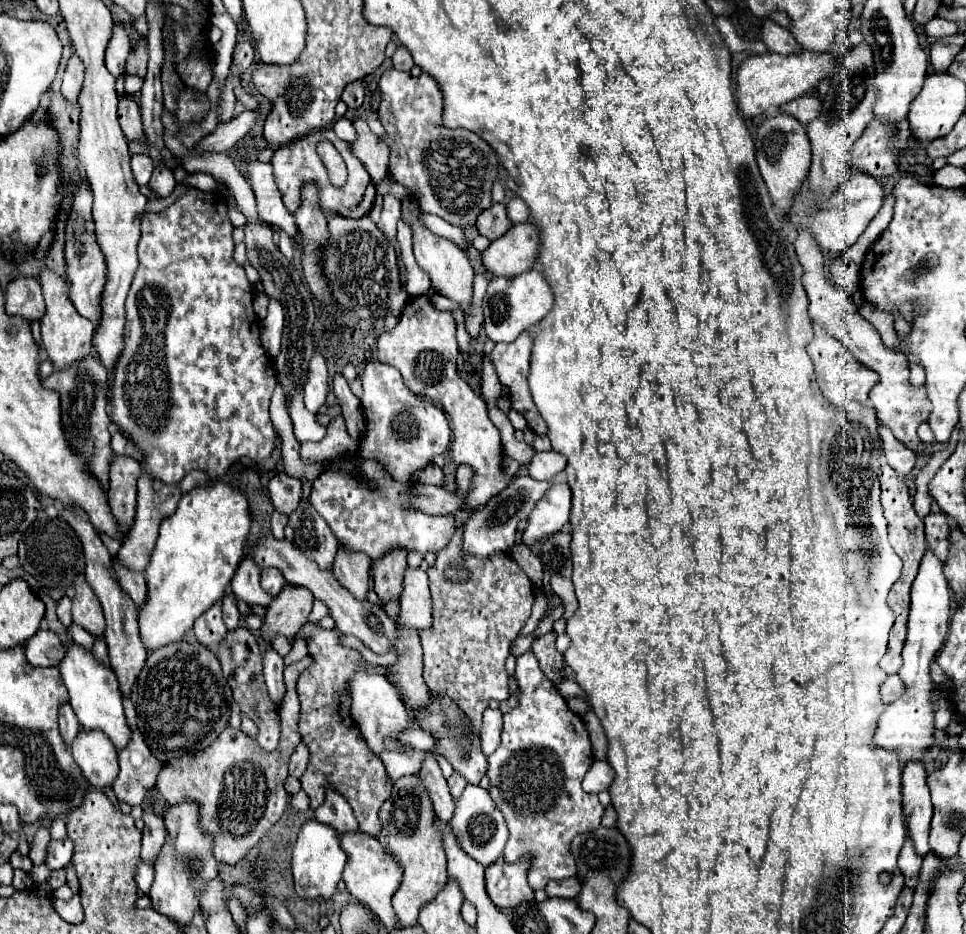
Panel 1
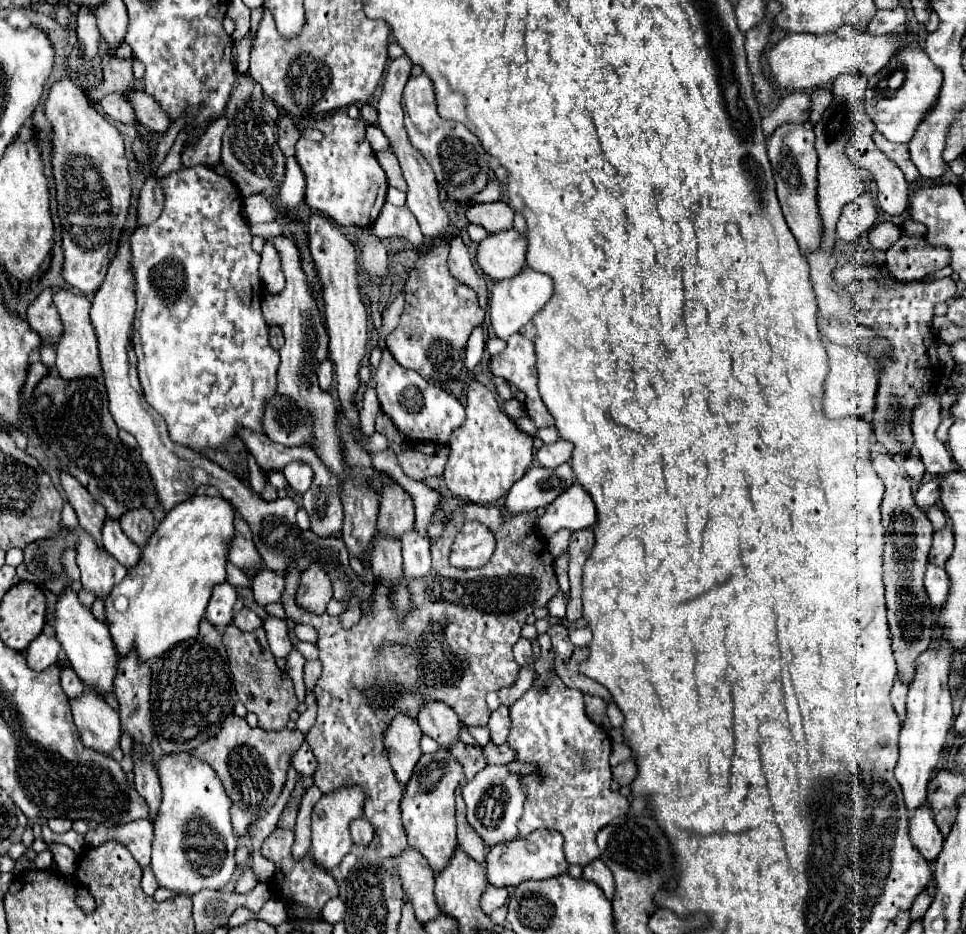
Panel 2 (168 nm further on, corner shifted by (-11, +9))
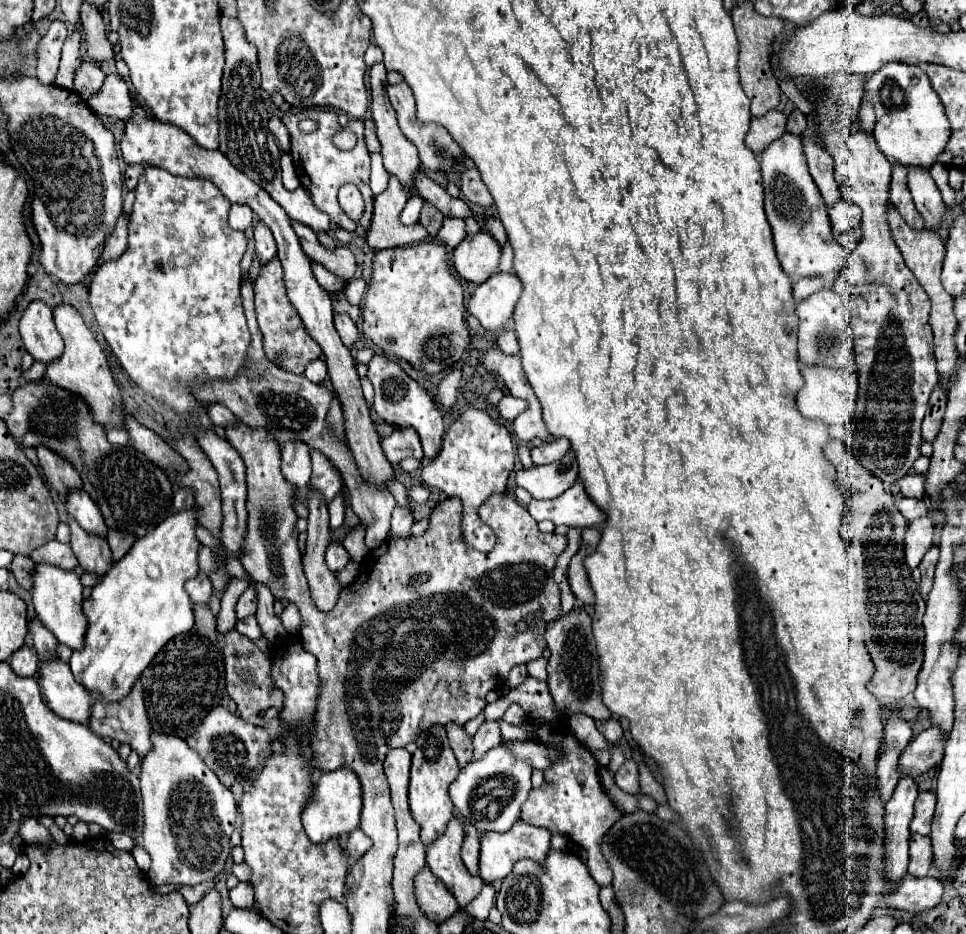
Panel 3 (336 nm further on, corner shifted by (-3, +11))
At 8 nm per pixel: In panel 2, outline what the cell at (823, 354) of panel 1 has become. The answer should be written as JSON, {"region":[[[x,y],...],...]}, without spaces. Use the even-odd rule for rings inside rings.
{"region":[[[827,343],[829,355],[829,375],[823,383],[823,413],[829,419],[839,417],[865,417],[875,409],[875,393],[877,393],[877,371],[867,355],[861,355],[849,347]]]}

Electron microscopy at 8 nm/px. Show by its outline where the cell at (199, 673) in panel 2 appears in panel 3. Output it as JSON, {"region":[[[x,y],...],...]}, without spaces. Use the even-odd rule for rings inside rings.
{"region":[[[195,605],[193,611],[193,629],[189,633],[173,637],[141,673],[151,729],[155,733],[165,733],[181,739],[193,735],[203,717],[213,707],[221,705],[221,699],[225,695],[223,641],[219,641],[215,617],[207,605]]]}

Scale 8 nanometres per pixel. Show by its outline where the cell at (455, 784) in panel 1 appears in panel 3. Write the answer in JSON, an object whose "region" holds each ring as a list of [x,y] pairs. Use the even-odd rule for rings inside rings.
{"region":[[[485,721],[473,737],[473,759],[481,759],[489,749],[497,747],[499,743],[501,743],[499,723],[497,721]]]}

